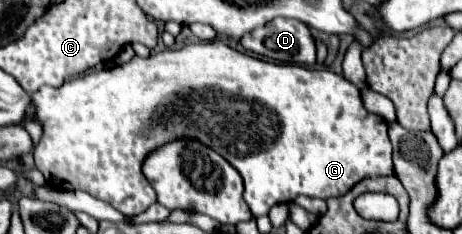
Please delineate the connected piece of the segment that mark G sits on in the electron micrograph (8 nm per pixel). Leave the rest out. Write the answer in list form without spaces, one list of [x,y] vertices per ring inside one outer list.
[[[223,42],[187,44],[179,50],[165,50],[165,52],[153,54],[149,58],[133,56],[133,60],[123,64],[123,66],[115,66],[111,70],[97,70],[97,72],[85,74],[83,78],[69,80],[59,88],[41,86],[35,94],[31,94],[31,104],[33,104],[35,110],[31,112],[29,122],[37,122],[43,128],[41,142],[35,148],[35,166],[45,176],[47,184],[57,188],[57,190],[83,190],[83,192],[91,194],[93,198],[99,198],[99,200],[111,204],[115,210],[123,212],[125,216],[143,214],[151,204],[157,202],[157,194],[155,194],[155,190],[149,190],[149,182],[143,176],[141,166],[151,152],[155,152],[161,146],[165,146],[169,142],[175,142],[175,140],[197,140],[203,146],[221,154],[241,174],[241,178],[245,182],[243,198],[249,204],[253,216],[257,216],[257,218],[267,216],[271,206],[293,202],[297,196],[329,200],[329,198],[335,198],[335,196],[343,196],[345,192],[349,192],[349,188],[353,188],[363,178],[395,174],[393,162],[391,162],[391,140],[387,136],[387,122],[381,116],[369,112],[363,106],[361,92],[355,84],[351,84],[343,76],[337,76],[337,74],[329,72],[326,68],[317,70],[299,64],[273,64],[273,62],[267,62],[267,60],[261,60],[261,58],[255,58],[255,56],[249,56],[249,54],[241,54],[241,52],[229,48]]]

